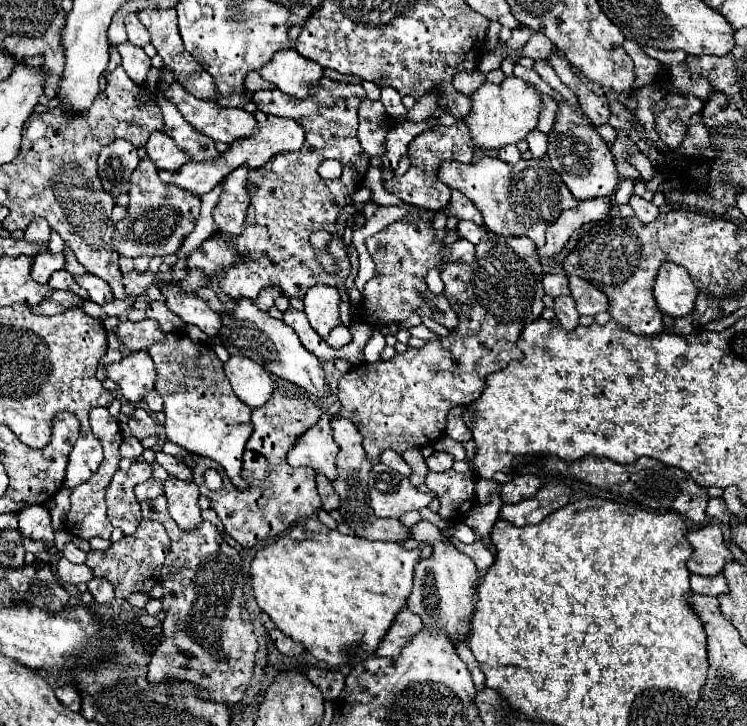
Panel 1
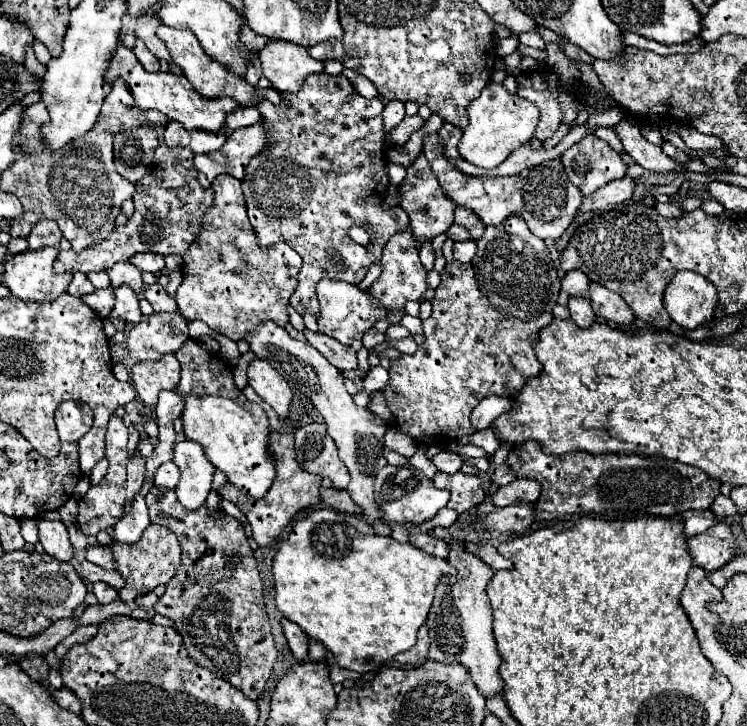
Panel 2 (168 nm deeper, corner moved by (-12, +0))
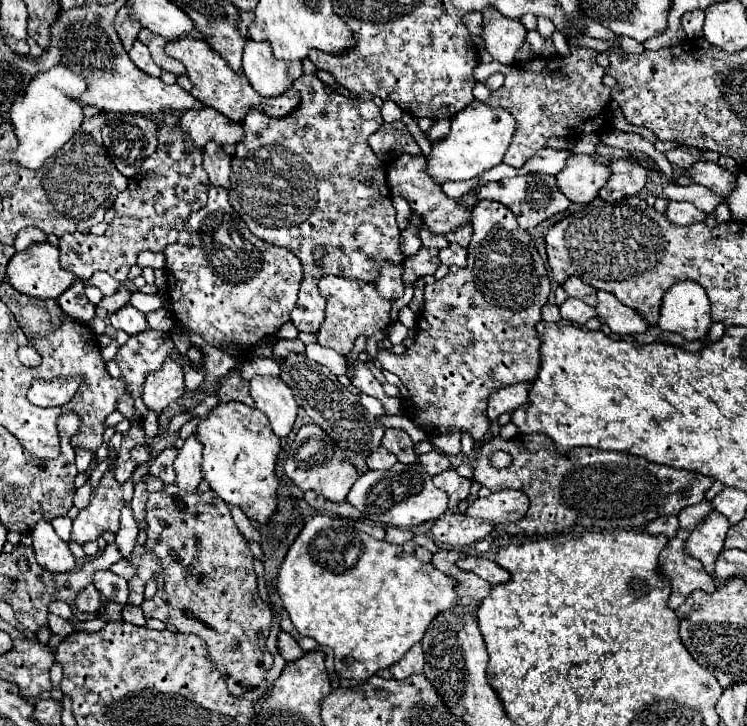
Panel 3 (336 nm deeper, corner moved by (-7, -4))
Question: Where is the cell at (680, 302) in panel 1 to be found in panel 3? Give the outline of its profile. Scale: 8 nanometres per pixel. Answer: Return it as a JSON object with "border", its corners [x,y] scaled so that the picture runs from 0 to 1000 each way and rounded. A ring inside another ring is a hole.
{"border":[[[906,388],[888,408],[885,455],[906,457],[920,468],[944,466],[952,452],[952,419],[944,397],[933,388]]]}

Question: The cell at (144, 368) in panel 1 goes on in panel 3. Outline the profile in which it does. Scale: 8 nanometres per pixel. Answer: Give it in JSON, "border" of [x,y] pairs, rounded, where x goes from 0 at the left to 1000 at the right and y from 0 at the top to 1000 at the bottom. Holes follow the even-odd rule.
{"border":[[[224,493],[216,510],[202,512],[202,518],[197,518],[189,548],[199,565],[216,567],[229,554],[242,548],[245,540],[248,540],[245,510],[232,493]]]}

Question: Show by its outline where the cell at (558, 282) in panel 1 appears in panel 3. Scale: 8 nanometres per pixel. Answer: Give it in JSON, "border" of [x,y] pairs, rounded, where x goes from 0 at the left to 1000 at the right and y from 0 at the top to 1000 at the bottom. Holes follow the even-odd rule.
{"border":[[[772,380],[759,383],[756,391],[754,391],[754,399],[759,402],[759,408],[775,410],[775,413],[780,413],[788,421],[797,421],[799,419],[799,408],[797,408],[799,399],[794,394],[788,394],[788,391],[783,391],[780,386],[775,386]]]}

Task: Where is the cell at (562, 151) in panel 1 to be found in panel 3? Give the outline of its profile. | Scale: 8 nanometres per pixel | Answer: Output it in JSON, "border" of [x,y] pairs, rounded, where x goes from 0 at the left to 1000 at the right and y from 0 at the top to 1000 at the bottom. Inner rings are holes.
{"border":[[[767,212],[759,218],[759,229],[746,240],[746,256],[767,281],[788,281],[799,273],[799,264],[815,242],[818,234],[813,226],[788,212]]]}

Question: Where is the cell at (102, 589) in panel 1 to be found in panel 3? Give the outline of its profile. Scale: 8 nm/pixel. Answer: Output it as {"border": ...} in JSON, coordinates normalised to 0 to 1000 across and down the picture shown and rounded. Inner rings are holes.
{"border":[[[119,804],[111,815],[106,815],[106,821],[103,821],[100,829],[103,829],[103,837],[106,837],[106,840],[122,843],[122,846],[127,846],[127,843],[133,843],[133,840],[138,837],[135,818],[130,815],[130,810],[127,810],[124,804]]]}

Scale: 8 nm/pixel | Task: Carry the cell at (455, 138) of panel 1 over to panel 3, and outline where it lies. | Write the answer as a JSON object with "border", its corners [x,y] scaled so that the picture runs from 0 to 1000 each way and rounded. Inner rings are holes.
{"border":[[[550,292],[545,314],[537,317],[537,347],[542,350],[542,355],[556,353],[556,347],[564,342],[564,333],[561,333],[564,314],[566,314],[566,309],[561,309],[561,298],[556,298],[556,292]]]}

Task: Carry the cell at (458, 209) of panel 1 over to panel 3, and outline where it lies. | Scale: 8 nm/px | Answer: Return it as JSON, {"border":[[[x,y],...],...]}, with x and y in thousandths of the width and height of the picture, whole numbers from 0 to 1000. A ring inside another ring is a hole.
{"border":[[[620,311],[620,314],[612,314],[609,320],[601,320],[596,328],[598,328],[601,333],[609,333],[609,336],[625,342],[625,339],[628,339],[628,331],[631,331],[631,322],[633,322],[631,311]]]}

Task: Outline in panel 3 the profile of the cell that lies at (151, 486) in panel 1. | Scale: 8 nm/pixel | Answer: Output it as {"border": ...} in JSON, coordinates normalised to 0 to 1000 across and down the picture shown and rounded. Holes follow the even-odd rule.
{"border":[[[218,620],[199,645],[199,653],[218,661],[221,667],[234,664],[234,650],[232,650],[232,634],[234,634],[234,620]]]}

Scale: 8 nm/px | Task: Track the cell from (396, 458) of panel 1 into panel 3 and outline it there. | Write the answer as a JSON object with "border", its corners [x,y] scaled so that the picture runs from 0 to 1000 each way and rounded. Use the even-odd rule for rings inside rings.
{"border":[[[507,614],[507,617],[491,631],[491,642],[494,642],[497,647],[518,647],[518,645],[523,645],[529,636],[531,636],[531,631],[529,631],[518,617],[513,617],[513,614]]]}

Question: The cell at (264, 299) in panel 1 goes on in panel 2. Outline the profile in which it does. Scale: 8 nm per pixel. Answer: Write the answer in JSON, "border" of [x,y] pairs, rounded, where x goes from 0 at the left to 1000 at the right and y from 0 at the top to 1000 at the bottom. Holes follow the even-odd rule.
{"border":[[[305,240],[289,242],[284,251],[286,278],[270,300],[268,322],[244,350],[244,391],[236,402],[241,433],[252,441],[270,441],[286,457],[319,471],[327,468],[356,441],[372,449],[386,446],[383,421],[399,394],[404,355],[386,336],[375,344],[359,339],[351,344],[343,333],[340,314],[329,298],[321,248]]]}

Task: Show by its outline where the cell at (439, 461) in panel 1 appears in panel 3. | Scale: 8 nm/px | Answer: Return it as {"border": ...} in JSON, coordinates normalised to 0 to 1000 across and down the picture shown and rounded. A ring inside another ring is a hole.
{"border":[[[577,620],[577,623],[572,623],[572,625],[564,625],[564,628],[561,628],[561,636],[566,639],[566,645],[569,645],[577,656],[590,653],[590,650],[596,650],[596,647],[604,645],[601,631],[598,631],[596,625],[590,625],[588,620]]]}

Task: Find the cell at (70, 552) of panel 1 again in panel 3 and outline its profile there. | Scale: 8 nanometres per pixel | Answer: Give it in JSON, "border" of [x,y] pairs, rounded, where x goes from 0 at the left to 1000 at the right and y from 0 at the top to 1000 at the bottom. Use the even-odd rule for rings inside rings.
{"border":[[[162,771],[162,774],[151,777],[146,785],[149,785],[149,788],[154,788],[154,791],[159,791],[159,793],[165,793],[167,799],[173,799],[173,796],[181,791],[181,782],[178,782],[170,771]]]}

